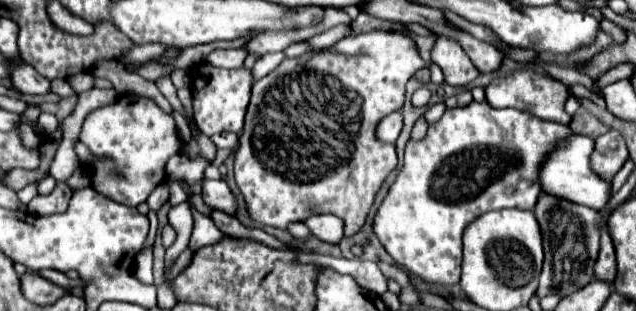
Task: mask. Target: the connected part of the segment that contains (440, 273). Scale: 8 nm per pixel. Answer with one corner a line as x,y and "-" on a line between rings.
473,100
467,106
447,108
437,122
429,124
425,138
407,142
403,170
389,188
387,198
375,216
373,226
377,238
399,266
405,266
425,282
437,282
443,286
457,284
461,276
461,238
467,224
489,210
533,210
537,196
541,194
539,168
543,160
575,134
579,132
571,126
547,122
517,108
493,108
489,102

